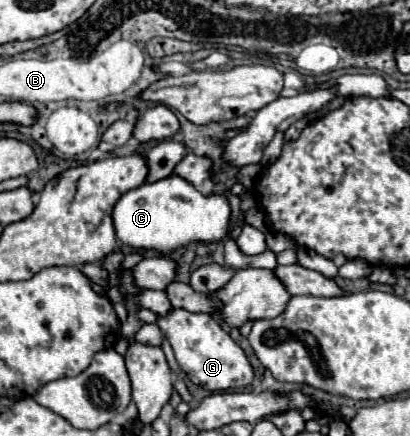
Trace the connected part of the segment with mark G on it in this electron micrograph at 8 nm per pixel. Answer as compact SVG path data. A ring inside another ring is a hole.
M171 310L165 318L159 316L157 326L167 336L169 344L173 346L175 358L187 378L201 386L207 392L221 392L221 390L243 390L247 388L253 378L253 366L249 364L241 346L213 320L209 314L191 314L187 310Z

